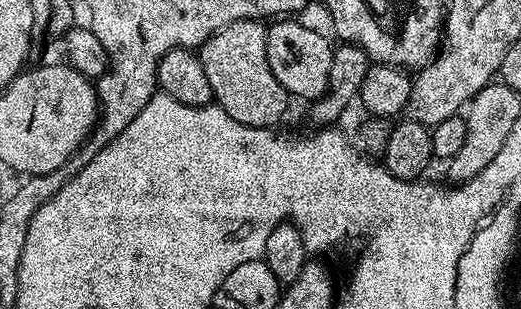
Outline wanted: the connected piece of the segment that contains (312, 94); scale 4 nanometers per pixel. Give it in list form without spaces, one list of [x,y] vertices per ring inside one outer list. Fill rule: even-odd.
[[[275,20],[267,26],[267,59],[269,68],[273,68],[273,76],[281,80],[288,95],[306,100],[323,97],[327,93],[327,85],[331,82],[331,69],[335,50],[331,46],[332,39],[314,30],[311,26],[302,26],[299,20]]]

